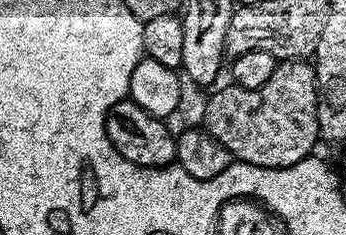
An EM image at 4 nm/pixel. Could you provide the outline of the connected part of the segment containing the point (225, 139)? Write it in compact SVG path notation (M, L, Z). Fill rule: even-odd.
M284 60L279 63L278 69L272 74L272 78L268 78L268 82L264 82L264 86L260 86L256 90L248 90L242 88L236 83L231 83L230 88L222 88L219 92L214 92L206 100L206 105L202 108L201 127L208 134L212 134L212 138L216 138L216 142L221 142L226 149L229 150L231 157L235 161L251 164L252 166L260 166L261 168L287 168L296 162L307 159L311 155L310 152L314 148L314 143L319 143L320 133L318 130L318 86L314 83L314 65L305 60Z

